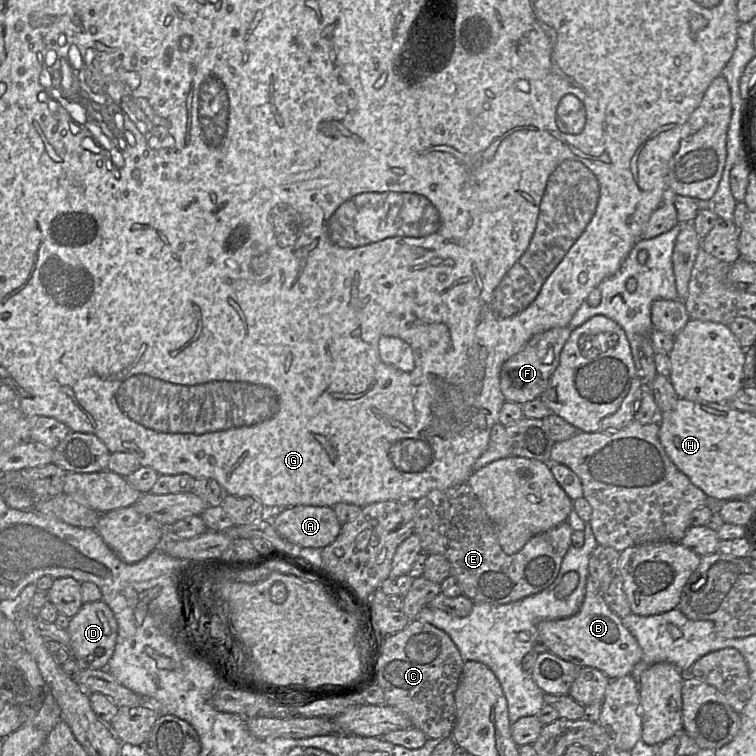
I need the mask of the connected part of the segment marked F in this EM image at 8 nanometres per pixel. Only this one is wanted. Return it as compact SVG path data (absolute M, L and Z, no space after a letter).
M566 326L536 334L518 353L505 361L500 373L500 389L505 402L525 404L543 394L552 374L559 365L561 351L571 332Z

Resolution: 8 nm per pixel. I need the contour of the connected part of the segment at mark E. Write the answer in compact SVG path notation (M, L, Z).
M465 483L465 484L451 487L451 488L444 489L444 490L432 490L424 497L418 499L415 505L414 533L416 533L421 540L422 553L426 553L428 555L441 554L447 558L447 560L451 564L451 574L450 575L454 576L457 579L457 582L459 586L461 587L462 594L464 596L471 599L474 603L507 604L510 602L521 600L527 596L539 593L542 590L549 587L553 583L553 581L555 580L555 578L557 577L559 573L559 570L562 564L562 560L565 554L567 553L568 549L572 545L571 536L572 536L573 530L567 521L563 522L557 527L549 531L533 536L523 546L523 548L519 552L512 554L512 555L508 555L502 550L498 542L497 533L496 533L494 524L488 518L482 504L480 503L480 501L478 500L474 492L472 491L471 487L467 483Z

